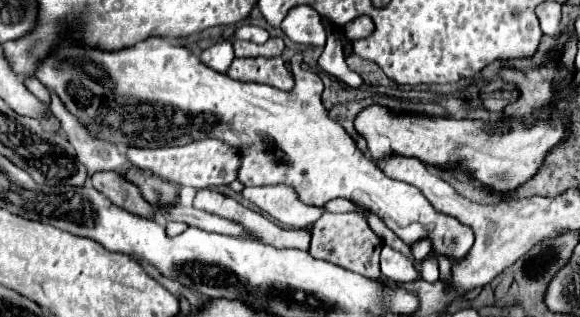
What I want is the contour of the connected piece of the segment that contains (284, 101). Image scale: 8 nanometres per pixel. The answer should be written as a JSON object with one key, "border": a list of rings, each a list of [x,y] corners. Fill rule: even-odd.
{"border":[[[64,36],[56,48],[42,60],[34,74],[46,88],[54,90],[66,108],[88,128],[96,138],[108,140],[118,146],[136,146],[136,148],[162,148],[162,146],[182,146],[192,140],[218,138],[242,148],[242,168],[238,170],[238,180],[244,186],[266,186],[266,184],[290,184],[296,188],[298,196],[306,204],[326,204],[334,198],[346,198],[372,214],[396,232],[408,246],[416,240],[430,238],[432,256],[422,264],[422,280],[438,280],[438,260],[436,256],[446,256],[450,262],[462,260],[474,244],[474,232],[460,224],[456,218],[434,210],[434,206],[424,198],[424,194],[406,182],[388,178],[376,162],[368,160],[356,146],[354,138],[342,128],[340,122],[332,120],[320,100],[322,80],[316,72],[302,70],[294,66],[296,86],[290,92],[278,90],[274,86],[238,82],[228,76],[206,68],[196,54],[180,44],[172,44],[166,38],[148,38],[134,46],[106,52],[98,48],[86,48],[78,44],[72,36]]]}

